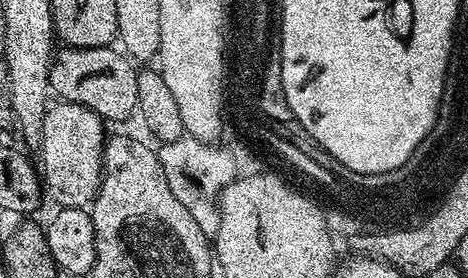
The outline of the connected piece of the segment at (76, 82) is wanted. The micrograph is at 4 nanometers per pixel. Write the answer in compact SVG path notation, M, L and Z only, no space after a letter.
M63 46L61 50L50 64L49 86L55 96L58 94L59 100L84 105L95 111L103 121L126 119L138 111L139 68L121 50L113 46Z

